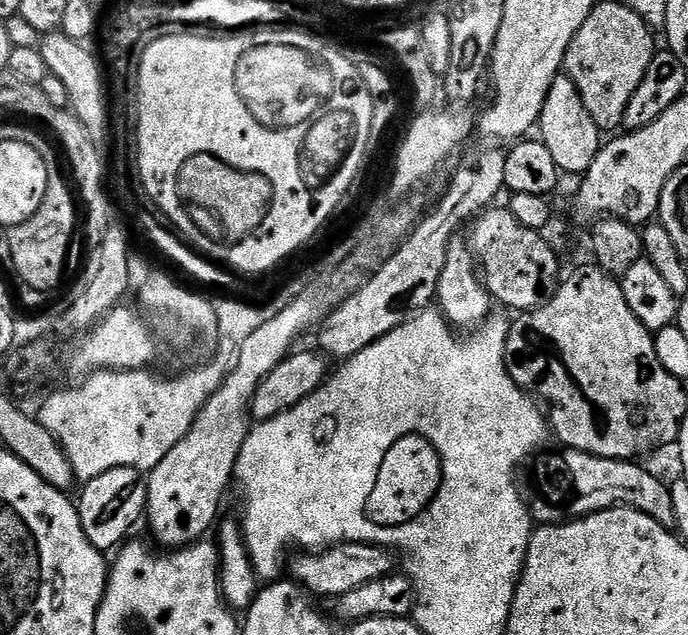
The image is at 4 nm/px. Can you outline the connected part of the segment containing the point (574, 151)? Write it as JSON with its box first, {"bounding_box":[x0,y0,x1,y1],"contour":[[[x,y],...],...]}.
{"bounding_box":[538,74,602,174],"contour":[[[566,74],[556,76],[546,94],[546,102],[542,106],[538,125],[538,136],[546,146],[546,150],[550,150],[557,168],[564,174],[587,172],[600,152],[602,130],[596,125],[594,118],[590,118],[590,110],[586,110],[586,102],[582,102],[578,86],[574,86],[574,82]]]}

